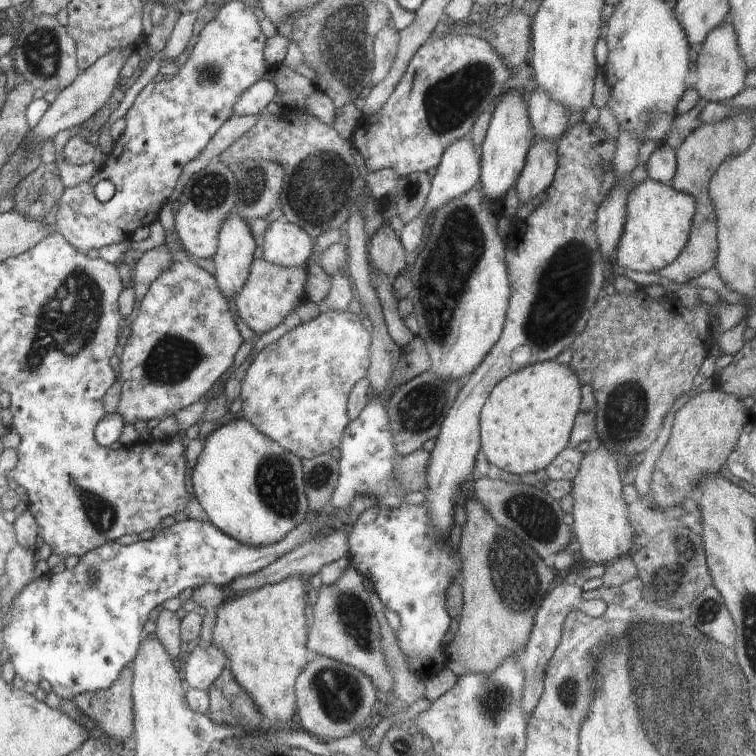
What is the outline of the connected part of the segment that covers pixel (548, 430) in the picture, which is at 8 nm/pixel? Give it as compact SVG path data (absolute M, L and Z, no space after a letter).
M556 360L525 366L502 379L480 413L481 450L486 460L512 474L544 470L568 447L580 408L581 385L578 374Z

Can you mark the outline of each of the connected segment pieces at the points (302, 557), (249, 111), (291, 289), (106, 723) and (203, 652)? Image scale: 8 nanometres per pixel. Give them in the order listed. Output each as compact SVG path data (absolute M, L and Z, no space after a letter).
M333 529L332 531L327 532L326 536L316 538L316 540L312 540L312 542L304 542L304 544L300 544L298 548L294 548L292 552L284 554L282 558L278 558L276 562L268 564L266 568L263 568L258 572L234 578L234 580L230 582L230 588L235 592L256 590L267 584L284 581L288 576L300 576L302 578L306 578L308 575L313 576L318 574L326 564L330 564L330 562L346 557L347 553L348 535L346 532L342 532L342 530Z
M260 79L256 84L252 84L248 90L242 92L241 98L234 104L232 115L248 117L266 110L266 106L276 96L278 88L270 80Z
M253 259L248 278L242 290L232 298L233 310L256 334L264 334L276 328L307 296L303 291L307 273L304 268L284 268L262 259Z
M129 665L123 668L110 688L80 693L72 698L72 702L80 712L94 720L100 730L122 743L134 734L132 682Z
M214 642L208 645L199 643L190 654L184 670L186 687L207 691L224 667L230 667L230 660L222 648Z

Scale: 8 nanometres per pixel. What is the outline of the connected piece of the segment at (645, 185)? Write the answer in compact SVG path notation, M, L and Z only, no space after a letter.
M650 178L636 184L626 200L626 224L617 244L617 263L634 272L658 273L686 248L695 210L694 196L672 188L671 184Z

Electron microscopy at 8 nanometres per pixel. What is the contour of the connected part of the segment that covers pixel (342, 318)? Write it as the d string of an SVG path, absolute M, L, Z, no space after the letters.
M349 309L322 312L314 319L299 324L254 357L242 381L240 416L258 428L258 432L300 459L330 453L340 446L344 429L350 421L347 415L349 394L354 384L367 374L370 345L371 333L364 328L362 319Z

